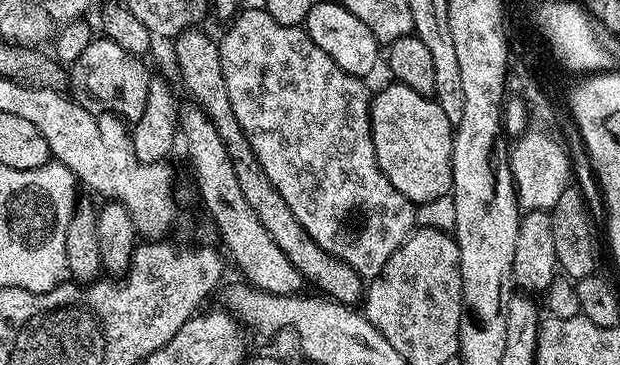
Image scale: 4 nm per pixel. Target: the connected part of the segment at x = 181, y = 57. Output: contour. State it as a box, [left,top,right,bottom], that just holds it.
[173,29,365,305]

